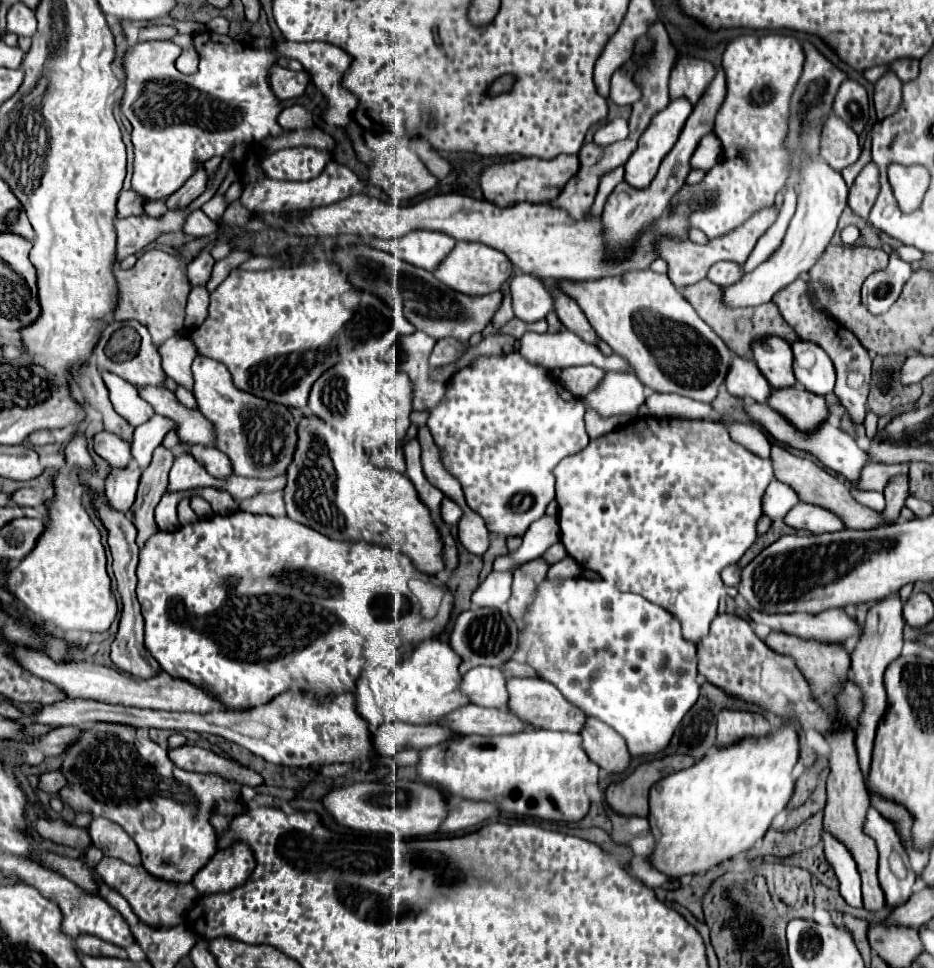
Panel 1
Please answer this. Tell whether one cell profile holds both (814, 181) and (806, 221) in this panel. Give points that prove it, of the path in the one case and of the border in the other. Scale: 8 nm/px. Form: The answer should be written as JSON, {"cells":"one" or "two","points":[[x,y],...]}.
{"cells":"one","points":[[808,220]]}

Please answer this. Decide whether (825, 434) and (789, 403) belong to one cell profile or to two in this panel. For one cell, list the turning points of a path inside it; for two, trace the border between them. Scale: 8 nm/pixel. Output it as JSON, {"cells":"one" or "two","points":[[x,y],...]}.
{"cells":"two","points":[[767,404],[778,411],[779,414],[782,414],[783,418],[789,419],[794,427],[802,431],[814,430],[820,426],[820,423],[826,420]]}

